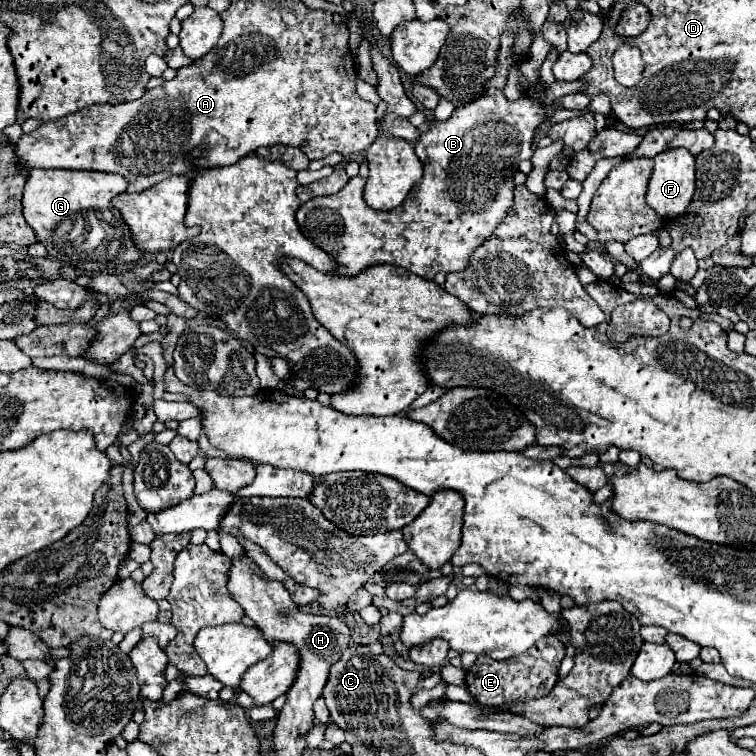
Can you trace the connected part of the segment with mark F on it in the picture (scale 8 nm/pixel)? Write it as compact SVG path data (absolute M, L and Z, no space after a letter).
M664 150L664 154L654 158L654 170L648 180L648 194L646 202L650 208L654 208L662 218L676 218L684 214L686 206L690 204L694 194L694 156L684 150Z

